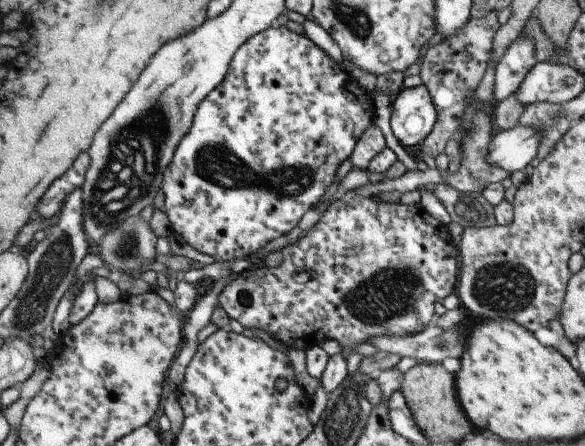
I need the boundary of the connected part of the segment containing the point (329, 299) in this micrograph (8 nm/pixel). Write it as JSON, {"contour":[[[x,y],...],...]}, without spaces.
{"contour":[[[352,191],[345,192],[338,200],[330,202],[328,208],[322,212],[320,220],[308,229],[308,232],[295,240],[291,245],[281,249],[282,262],[278,267],[269,268],[264,265],[254,265],[245,271],[235,273],[230,284],[224,285],[217,295],[217,302],[222,306],[229,318],[232,318],[242,328],[259,329],[270,337],[284,344],[288,349],[306,350],[311,346],[320,345],[326,340],[336,340],[341,346],[354,348],[358,344],[366,344],[373,336],[412,336],[422,332],[428,325],[434,313],[434,303],[440,302],[448,294],[454,293],[456,285],[456,268],[458,266],[457,248],[452,243],[446,227],[442,227],[436,219],[429,217],[420,206],[408,206],[400,203],[362,198]]]}

